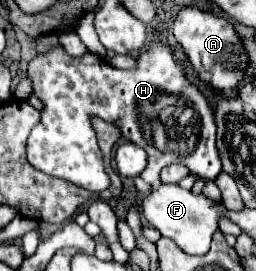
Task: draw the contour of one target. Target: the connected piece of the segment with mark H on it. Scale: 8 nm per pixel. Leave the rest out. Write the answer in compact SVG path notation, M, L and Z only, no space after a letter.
M150 41L148 47L136 59L136 69L122 71L110 67L98 55L82 55L70 57L64 53L60 45L56 45L50 53L38 55L28 63L28 75L32 75L34 95L42 101L44 109L40 111L40 121L32 129L28 143L26 143L26 157L28 163L52 177L64 179L82 187L86 191L101 192L110 186L110 179L105 172L103 156L96 143L96 131L92 127L92 117L100 117L106 123L112 123L120 129L122 137L136 143L148 153L148 167L140 173L146 183L158 183L160 171L166 165L180 163L190 169L192 175L200 179L214 181L222 171L222 163L216 149L216 117L208 97L196 87L184 71L178 67L176 57L172 55L172 47L166 41Z

